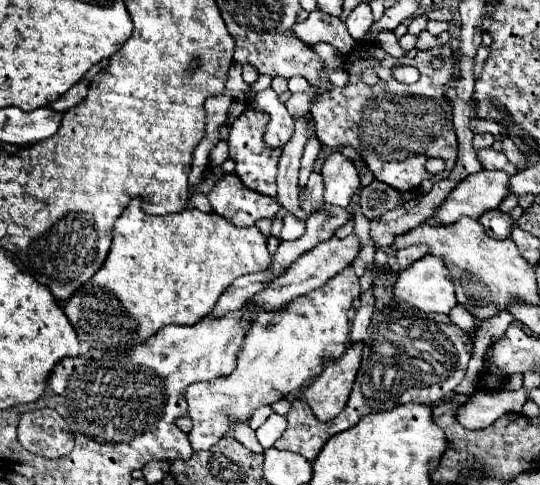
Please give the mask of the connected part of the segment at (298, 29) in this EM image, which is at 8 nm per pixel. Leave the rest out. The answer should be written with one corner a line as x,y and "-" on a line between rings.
311,11
303,23
295,23
295,35
311,45
319,41
331,43
343,55
349,55
355,47
355,39
349,35
347,25
339,17
327,15
323,11

